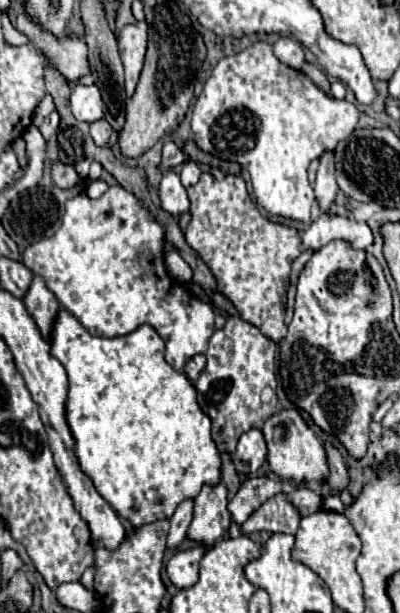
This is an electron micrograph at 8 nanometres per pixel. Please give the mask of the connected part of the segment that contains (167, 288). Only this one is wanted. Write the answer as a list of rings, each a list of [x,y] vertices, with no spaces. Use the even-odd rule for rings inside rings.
[[[110,187],[100,199],[90,199],[86,193],[76,195],[66,203],[66,213],[60,229],[48,237],[32,243],[22,259],[24,265],[40,275],[46,287],[56,295],[60,307],[70,311],[90,335],[122,337],[140,325],[152,325],[166,343],[166,361],[182,371],[186,361],[198,353],[206,353],[208,339],[214,333],[214,311],[196,299],[182,283],[172,279],[164,267],[164,225],[160,225],[150,211],[124,187]]]

